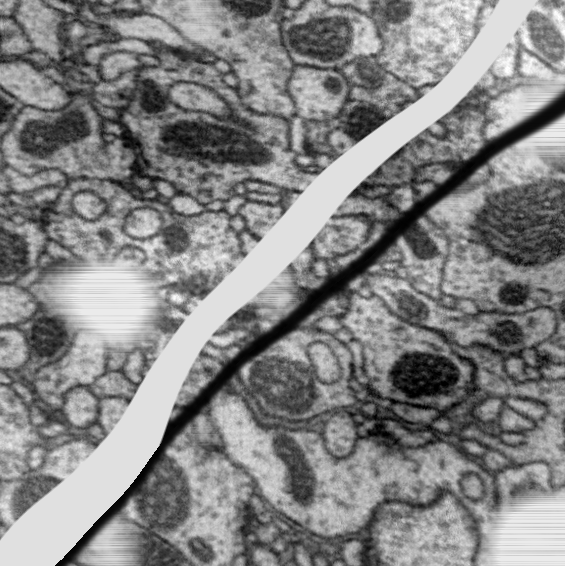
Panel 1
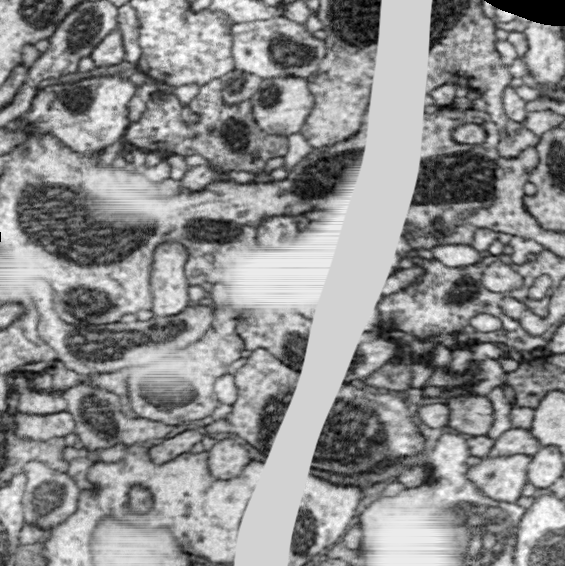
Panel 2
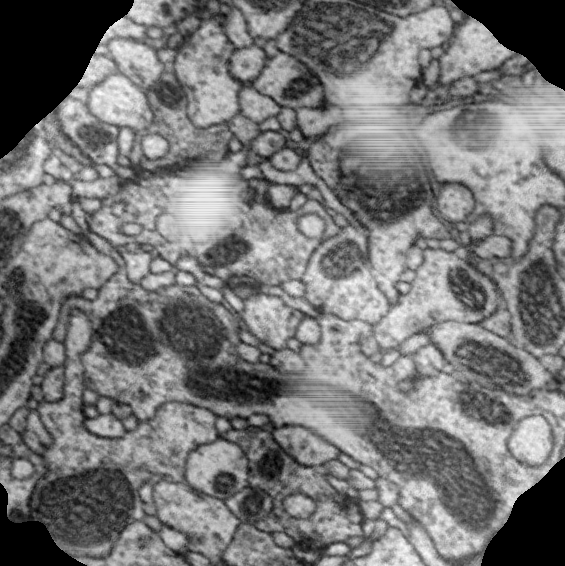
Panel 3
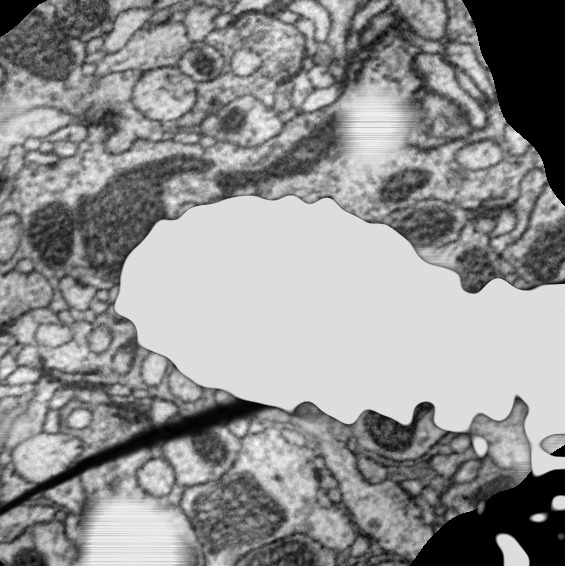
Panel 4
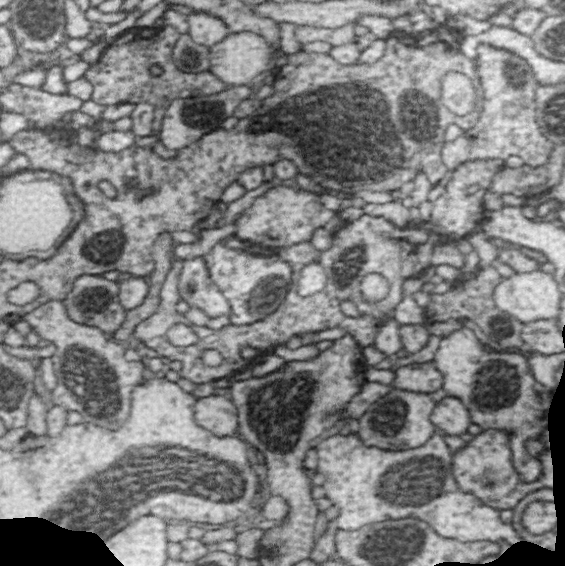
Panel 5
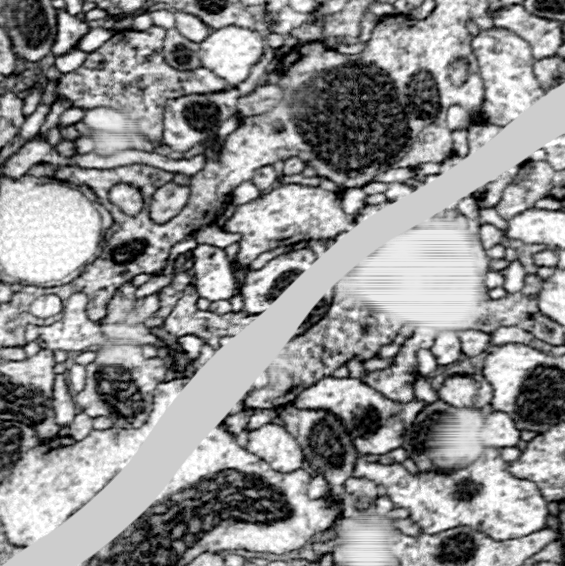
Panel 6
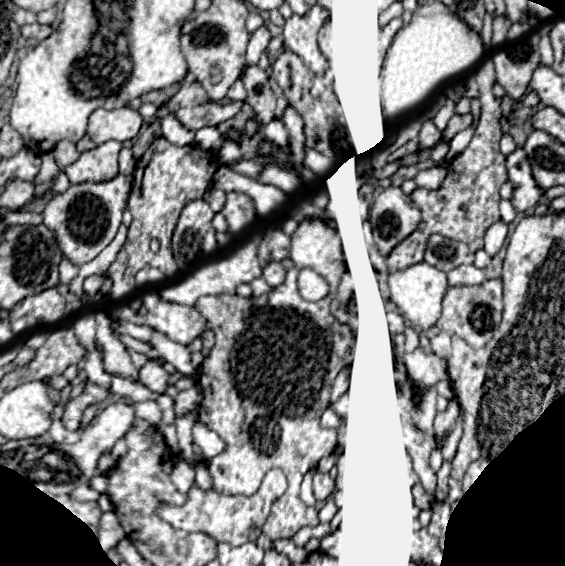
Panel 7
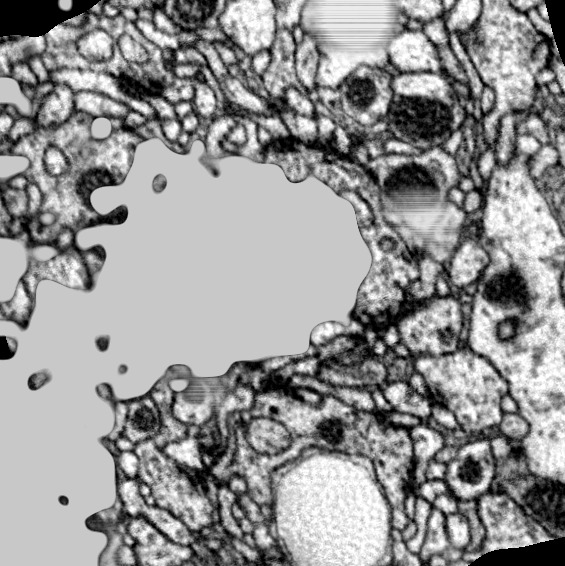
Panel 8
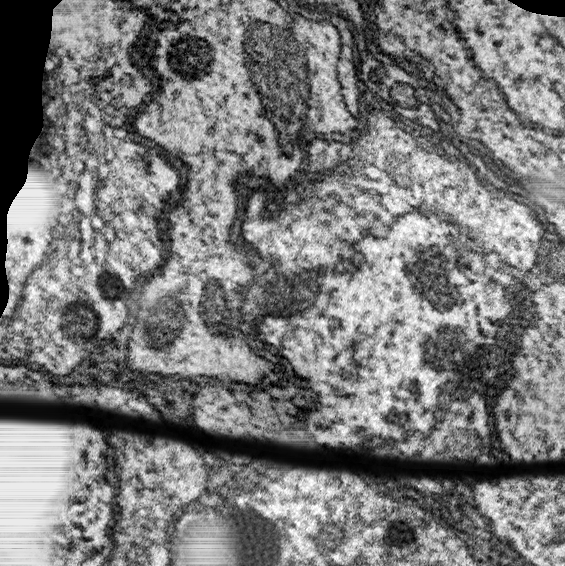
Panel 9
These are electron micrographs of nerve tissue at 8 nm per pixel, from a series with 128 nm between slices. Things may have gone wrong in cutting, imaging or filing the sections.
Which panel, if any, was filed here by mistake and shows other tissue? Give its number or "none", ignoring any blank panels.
9

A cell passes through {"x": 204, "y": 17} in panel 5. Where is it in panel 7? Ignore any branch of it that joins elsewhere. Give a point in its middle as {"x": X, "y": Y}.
{"x": 466, "y": 275}

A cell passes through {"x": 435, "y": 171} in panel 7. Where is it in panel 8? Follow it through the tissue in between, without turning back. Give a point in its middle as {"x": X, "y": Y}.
{"x": 186, "y": 450}

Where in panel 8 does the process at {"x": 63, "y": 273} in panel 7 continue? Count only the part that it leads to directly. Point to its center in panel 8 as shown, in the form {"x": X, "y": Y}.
{"x": 397, "y": 145}

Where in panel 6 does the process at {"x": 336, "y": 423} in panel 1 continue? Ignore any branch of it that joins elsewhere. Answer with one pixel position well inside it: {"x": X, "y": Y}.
{"x": 282, "y": 453}

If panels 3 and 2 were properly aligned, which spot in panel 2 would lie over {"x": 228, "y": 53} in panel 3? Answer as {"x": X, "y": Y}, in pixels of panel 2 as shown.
{"x": 562, "y": 474}

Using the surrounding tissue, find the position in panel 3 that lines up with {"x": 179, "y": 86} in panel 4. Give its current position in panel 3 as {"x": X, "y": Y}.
{"x": 235, "y": 476}

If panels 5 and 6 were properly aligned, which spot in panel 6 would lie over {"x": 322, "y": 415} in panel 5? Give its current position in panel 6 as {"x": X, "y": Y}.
{"x": 373, "y": 429}

